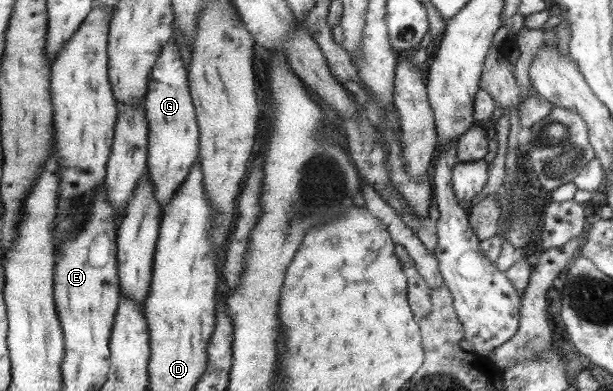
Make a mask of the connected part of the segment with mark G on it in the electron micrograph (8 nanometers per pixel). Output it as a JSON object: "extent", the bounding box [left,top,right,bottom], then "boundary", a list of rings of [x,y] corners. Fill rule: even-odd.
{"extent":[144,38,199,211],"boundary":[[[172,38],[161,50],[153,66],[148,92],[144,99],[144,112],[148,127],[148,178],[155,188],[155,200],[159,202],[161,211],[171,202],[177,189],[183,186],[190,169],[198,161],[199,130],[187,73],[179,55],[179,47]]]}

